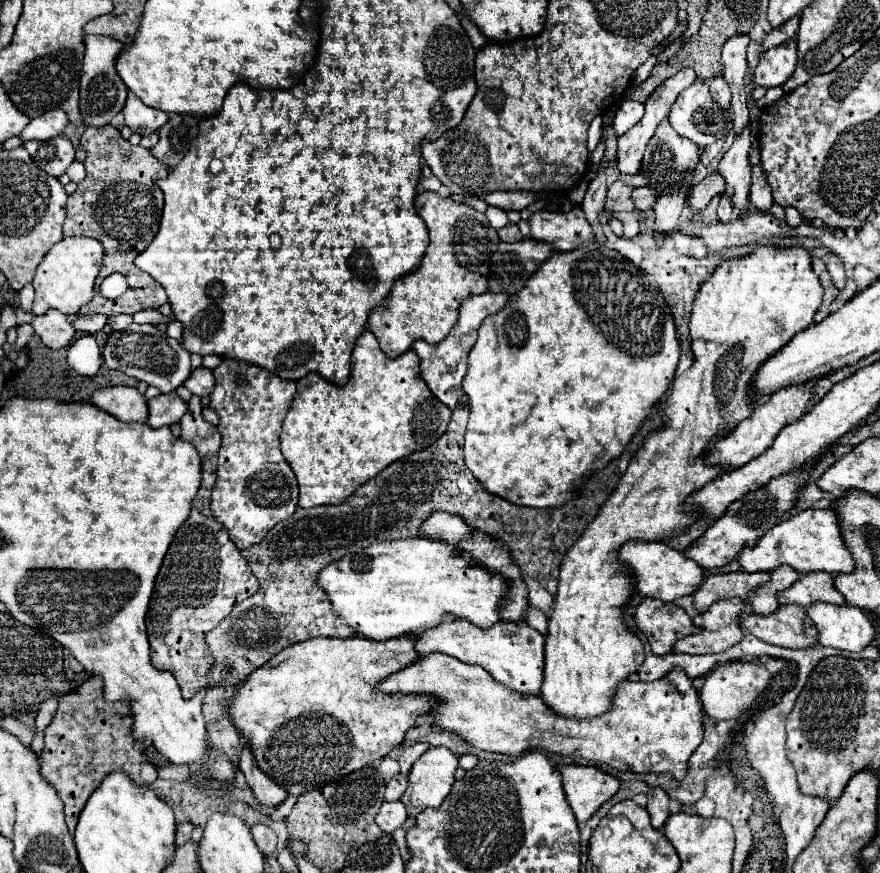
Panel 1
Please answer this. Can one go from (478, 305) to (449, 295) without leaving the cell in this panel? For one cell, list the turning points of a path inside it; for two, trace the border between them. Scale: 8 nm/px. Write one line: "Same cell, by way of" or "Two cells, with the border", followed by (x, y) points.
Two cells, with the border (446, 336), (448, 336), (450, 330), (458, 321), (459, 309), (463, 301), (469, 299), (470, 296), (485, 294), (489, 291)

